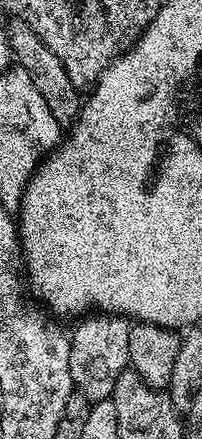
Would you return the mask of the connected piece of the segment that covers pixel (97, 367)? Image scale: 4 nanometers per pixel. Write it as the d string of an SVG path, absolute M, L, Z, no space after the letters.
M95 313L86 316L71 333L71 375L73 383L92 405L113 396L115 381L128 370L130 322L124 316Z

